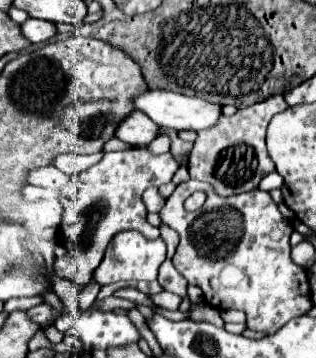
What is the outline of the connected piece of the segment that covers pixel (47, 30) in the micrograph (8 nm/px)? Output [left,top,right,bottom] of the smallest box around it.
[20,18,56,44]

